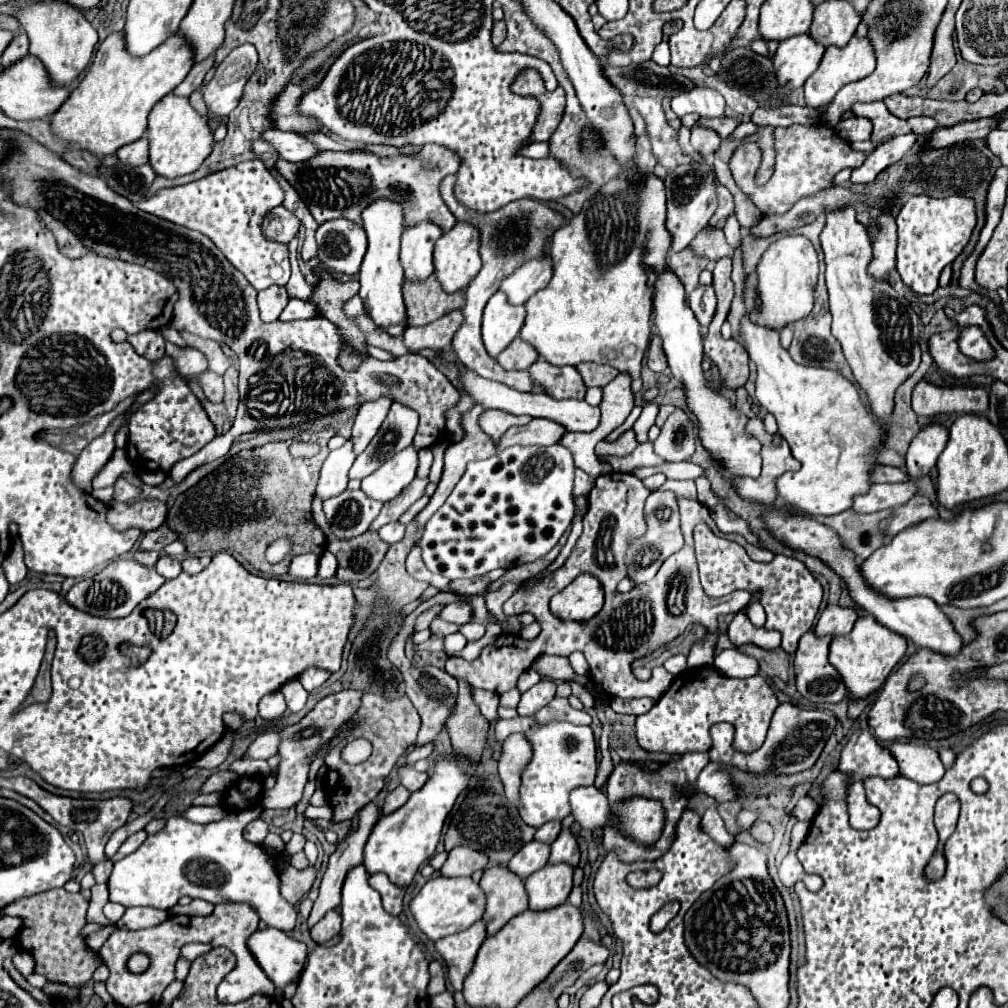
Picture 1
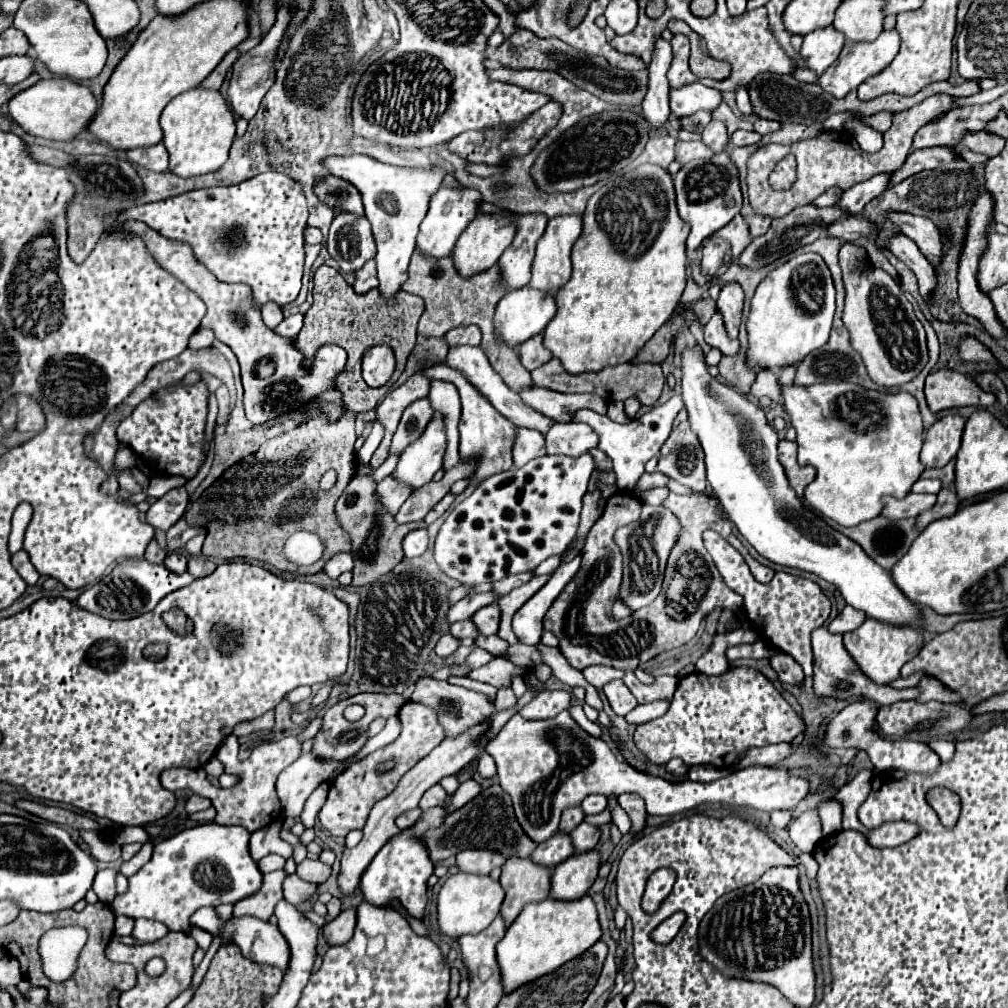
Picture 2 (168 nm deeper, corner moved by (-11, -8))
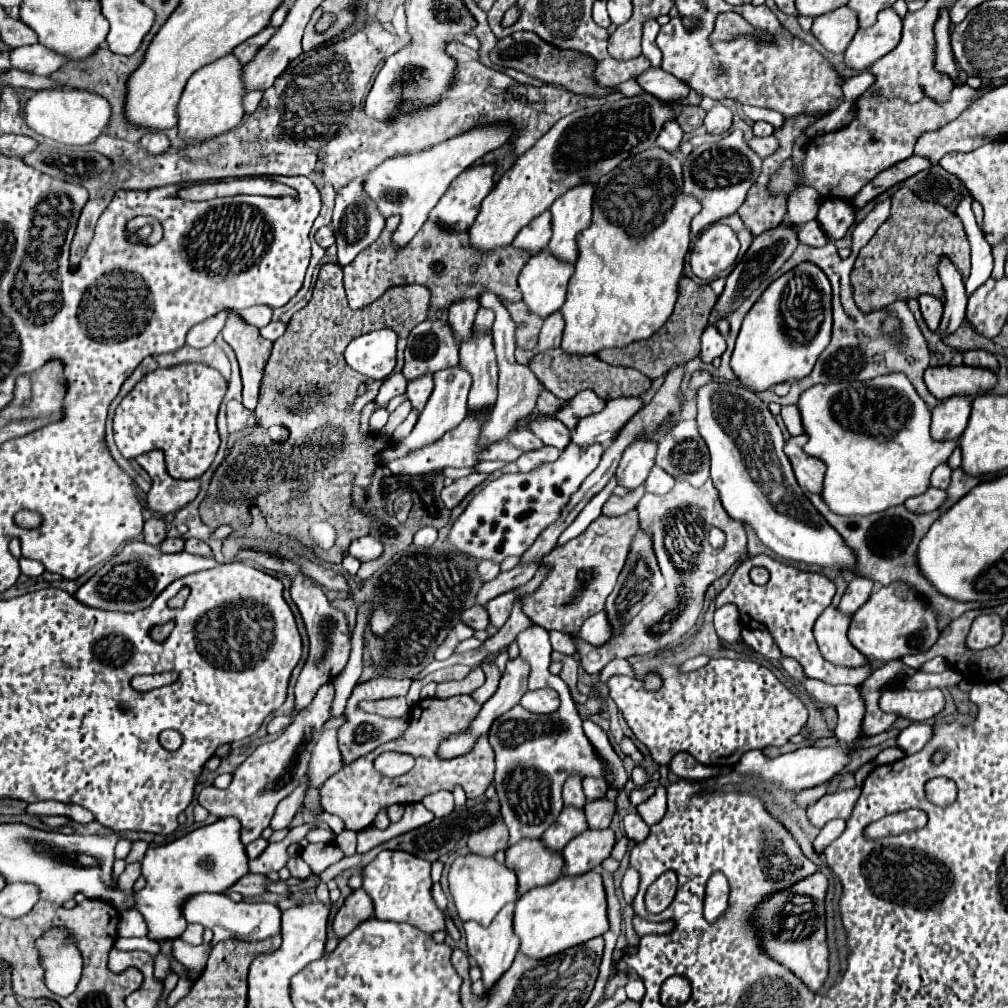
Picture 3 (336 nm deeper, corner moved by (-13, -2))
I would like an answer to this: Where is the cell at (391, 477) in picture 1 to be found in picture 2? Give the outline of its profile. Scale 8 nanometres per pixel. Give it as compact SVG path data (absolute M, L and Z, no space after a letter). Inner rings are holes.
M435 413L423 437L419 437L413 445L409 445L409 449L405 449L405 453L401 453L399 463L393 471L393 479L411 489L427 485L441 469L445 445L447 441L443 421L441 415Z

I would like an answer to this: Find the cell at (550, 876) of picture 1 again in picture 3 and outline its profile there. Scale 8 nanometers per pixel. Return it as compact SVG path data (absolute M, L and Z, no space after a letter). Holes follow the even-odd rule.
M585 829L575 839L571 839L565 849L565 875L583 875L585 871L591 871L601 861L605 861L611 855L611 849L615 845L615 833L613 829Z

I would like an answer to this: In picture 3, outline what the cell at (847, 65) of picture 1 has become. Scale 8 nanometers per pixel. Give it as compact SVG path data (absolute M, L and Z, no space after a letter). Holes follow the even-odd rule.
M893 7L883 9L877 17L877 23L867 29L859 29L849 43L845 51L847 65L853 69L865 69L893 51L901 39L901 23L903 19L895 13Z

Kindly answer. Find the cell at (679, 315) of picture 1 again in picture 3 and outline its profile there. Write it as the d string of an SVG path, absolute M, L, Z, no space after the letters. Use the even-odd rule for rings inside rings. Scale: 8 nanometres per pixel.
M709 381L697 391L697 409L699 433L711 451L711 481L715 483L715 489L721 495L725 511L733 519L751 525L757 537L783 559L813 563L819 567L837 567L841 571L847 571L847 567L855 563L855 555L843 543L839 533L815 511L811 501L797 485L795 475L791 471L791 463L783 453L783 433L765 403L745 387L737 387L727 381Z

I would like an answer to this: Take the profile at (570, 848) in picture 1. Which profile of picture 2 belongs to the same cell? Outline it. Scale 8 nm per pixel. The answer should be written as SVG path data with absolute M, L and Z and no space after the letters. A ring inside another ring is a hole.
M581 823L573 833L571 833L571 841L575 847L575 853L587 853L593 851L597 841L599 841L599 827L593 827L589 823Z

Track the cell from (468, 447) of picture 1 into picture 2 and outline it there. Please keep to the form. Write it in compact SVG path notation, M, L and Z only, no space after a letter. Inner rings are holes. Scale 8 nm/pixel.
M431 365L429 369L425 369L425 375L429 379L451 381L459 389L461 405L463 405L463 413L461 413L461 421L459 421L459 435L461 435L459 455L461 455L463 461L477 459L475 473L469 477L469 481L481 481L485 477L491 477L495 473L511 469L513 467L511 447L513 447L515 425L509 419L505 419L483 395L479 395L479 391L473 385L469 385L469 381L459 371L451 369L447 365Z

